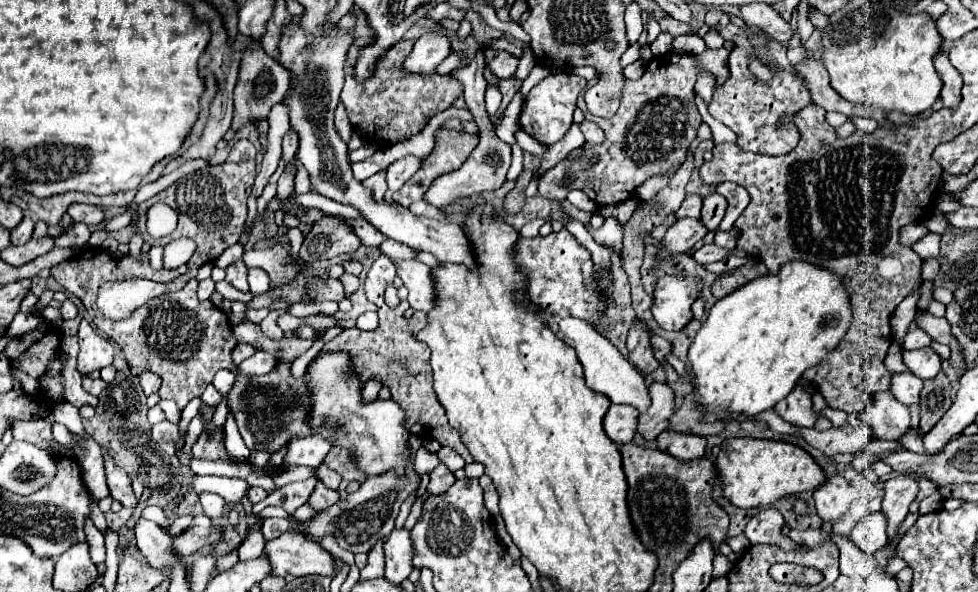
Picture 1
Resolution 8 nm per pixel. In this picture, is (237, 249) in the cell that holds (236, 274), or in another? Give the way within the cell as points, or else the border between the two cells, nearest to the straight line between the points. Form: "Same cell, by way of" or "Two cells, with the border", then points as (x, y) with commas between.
Two cells, with the border (226, 271), (227, 267), (231, 266), (233, 263), (236, 263), (237, 261), (242, 260)

